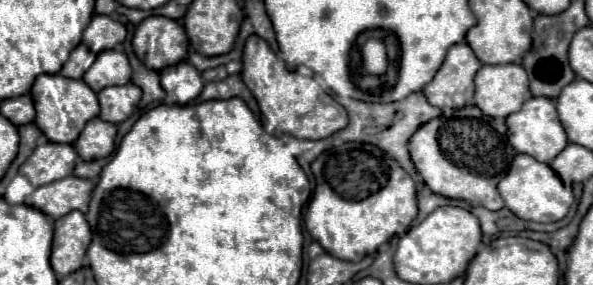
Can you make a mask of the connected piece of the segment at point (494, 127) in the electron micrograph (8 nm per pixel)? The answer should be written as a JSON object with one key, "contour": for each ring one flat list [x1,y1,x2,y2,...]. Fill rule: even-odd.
{"contour":[[433,118,411,136,409,154,417,172,435,194,455,200,471,200,489,210,503,208,503,200,495,186,507,174,513,154,501,118]]}

